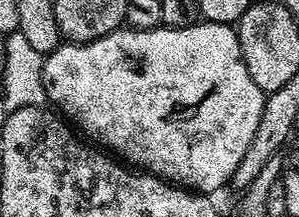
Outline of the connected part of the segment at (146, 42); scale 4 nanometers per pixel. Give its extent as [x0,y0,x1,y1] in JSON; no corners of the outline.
[44,21,266,194]

